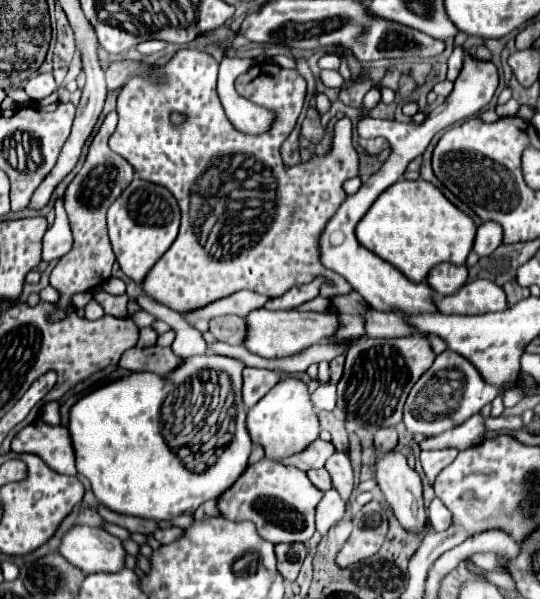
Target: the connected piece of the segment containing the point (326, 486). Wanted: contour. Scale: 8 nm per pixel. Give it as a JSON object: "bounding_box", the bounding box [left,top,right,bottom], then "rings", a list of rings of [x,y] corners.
{"bounding_box":[307,469,331,491],"rings":[[[317,469],[317,471],[309,471],[307,477],[311,479],[311,483],[319,489],[319,491],[329,491],[331,489],[331,477],[327,473],[327,469]]]}

